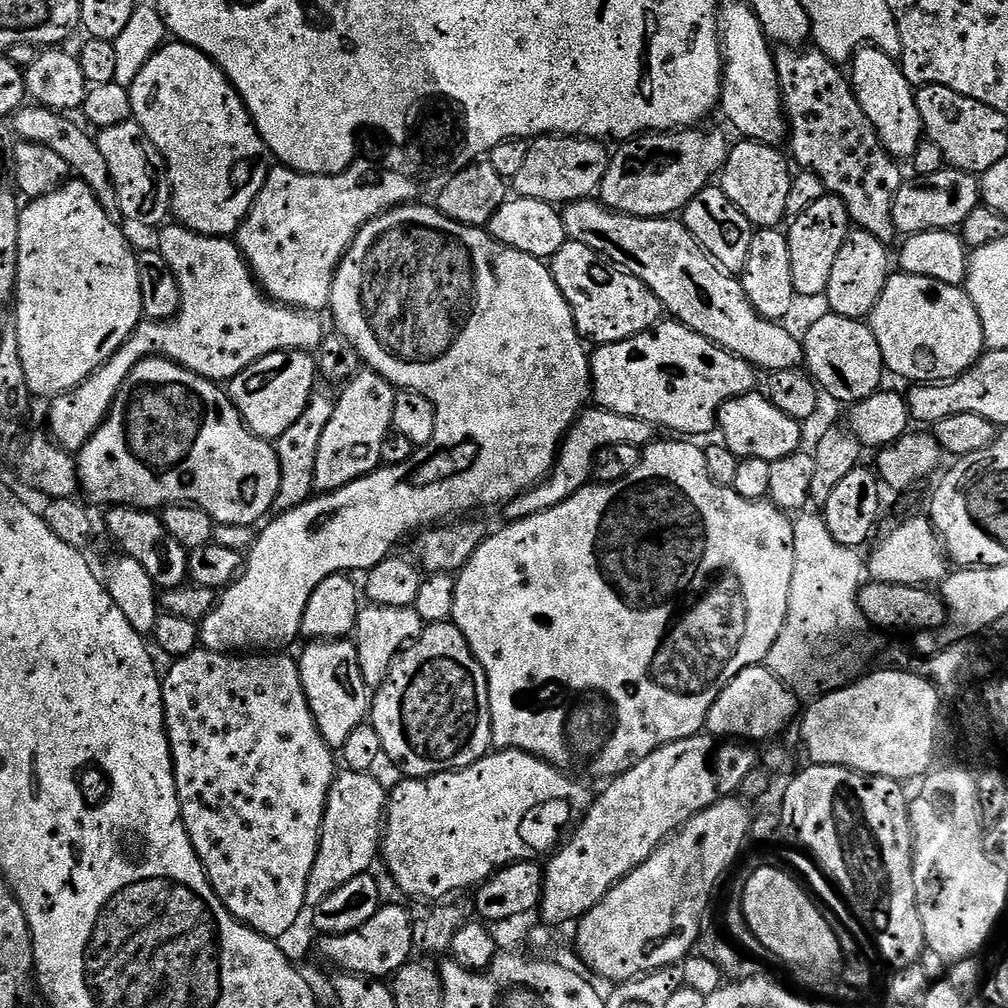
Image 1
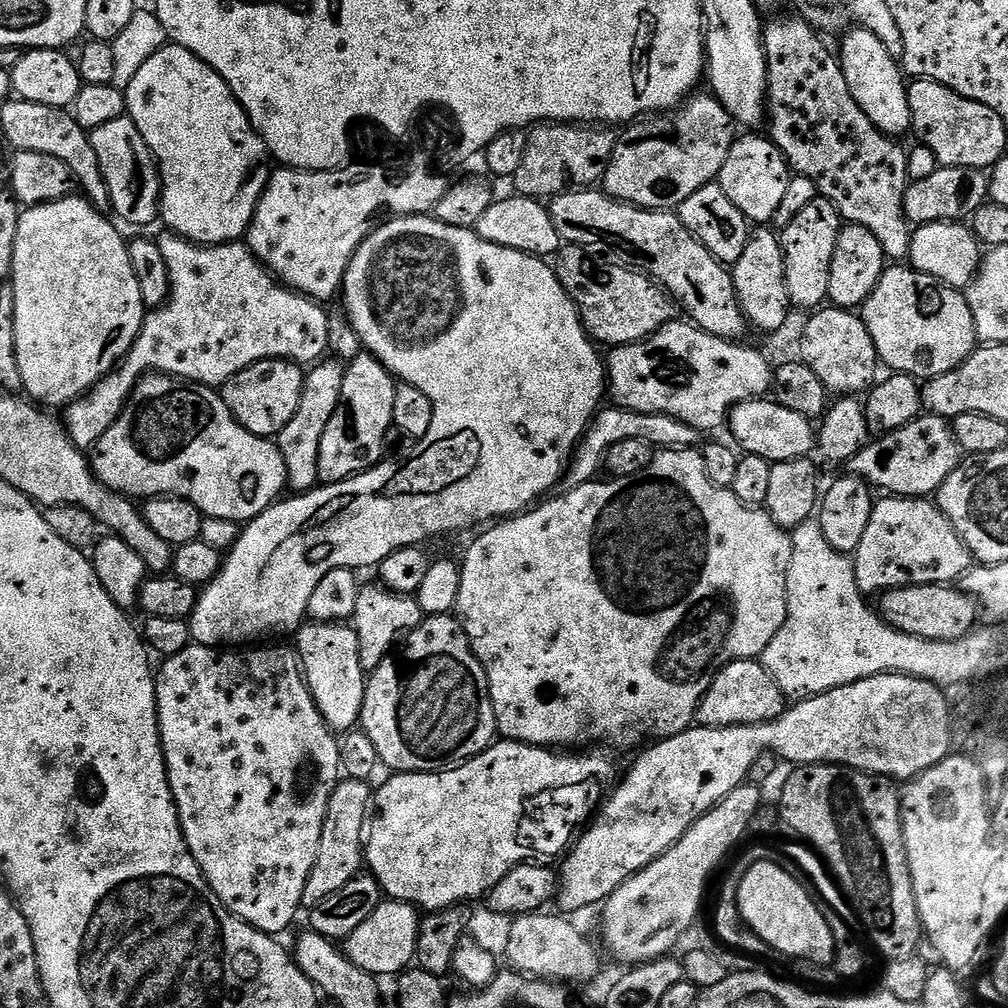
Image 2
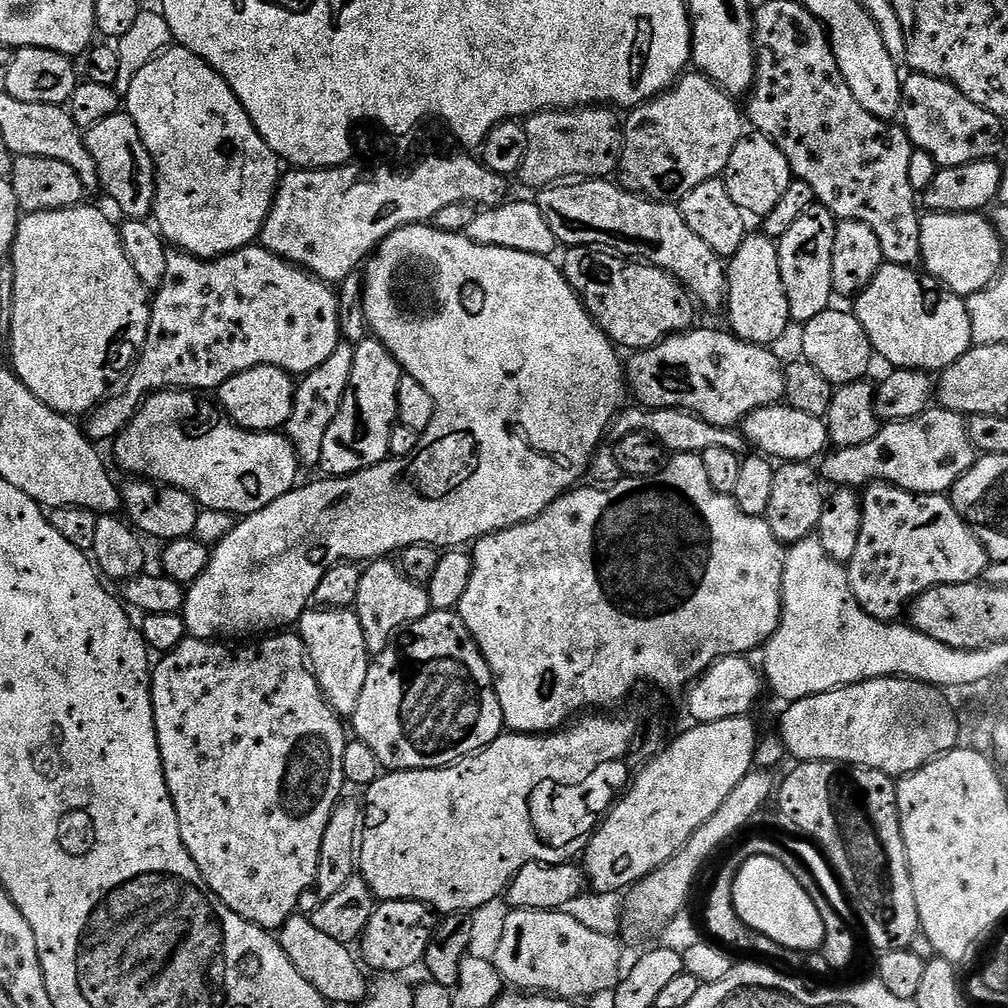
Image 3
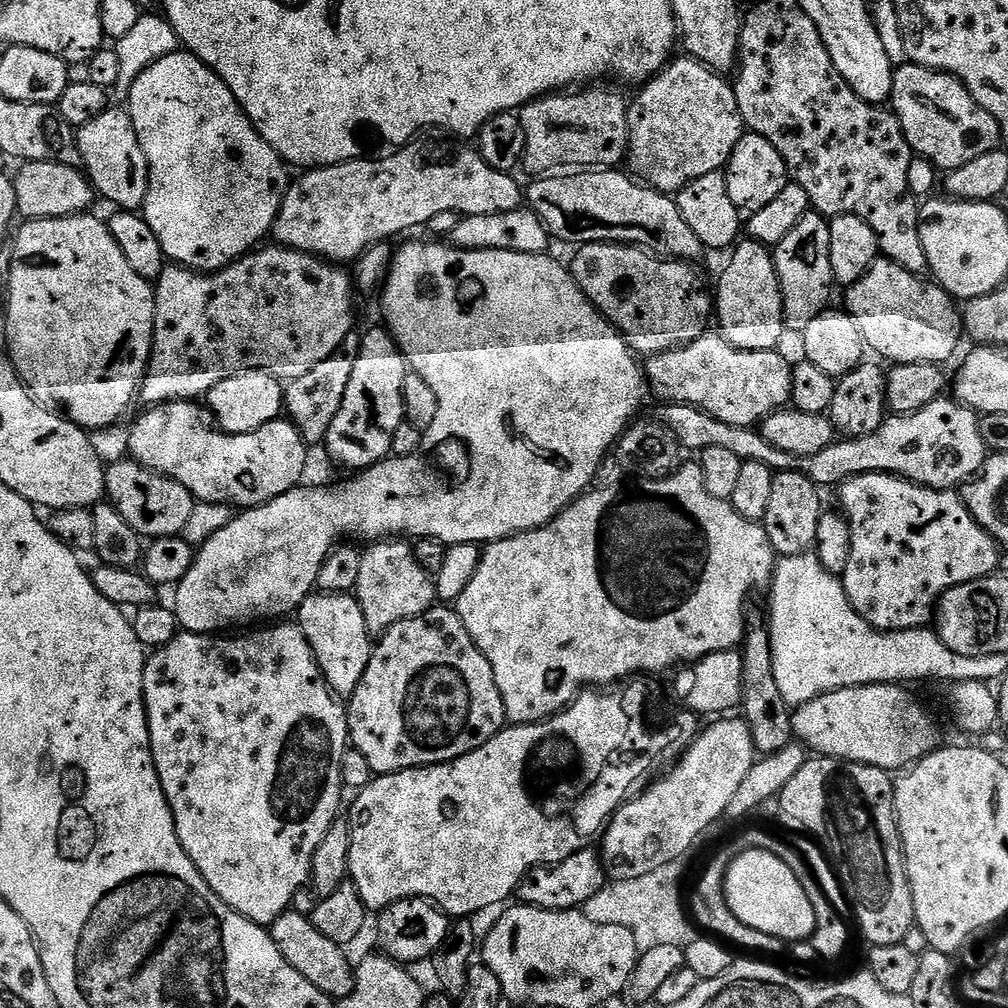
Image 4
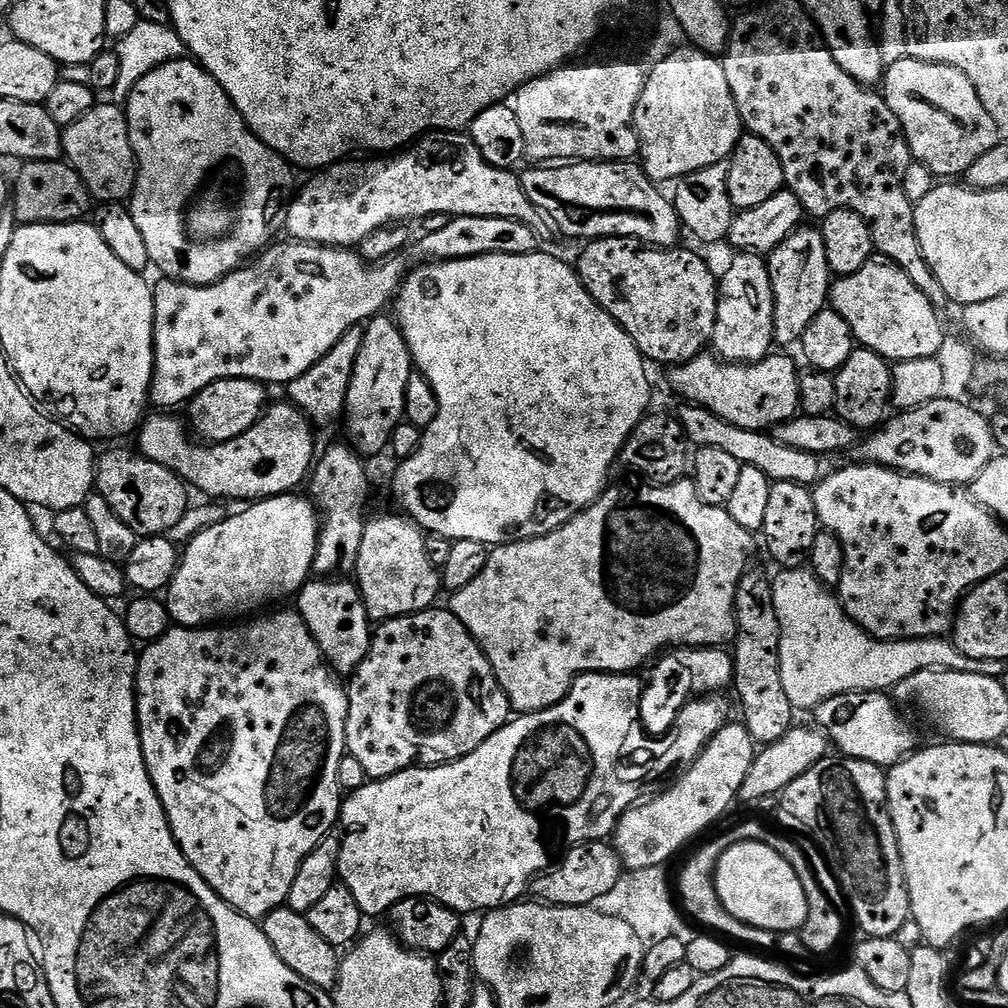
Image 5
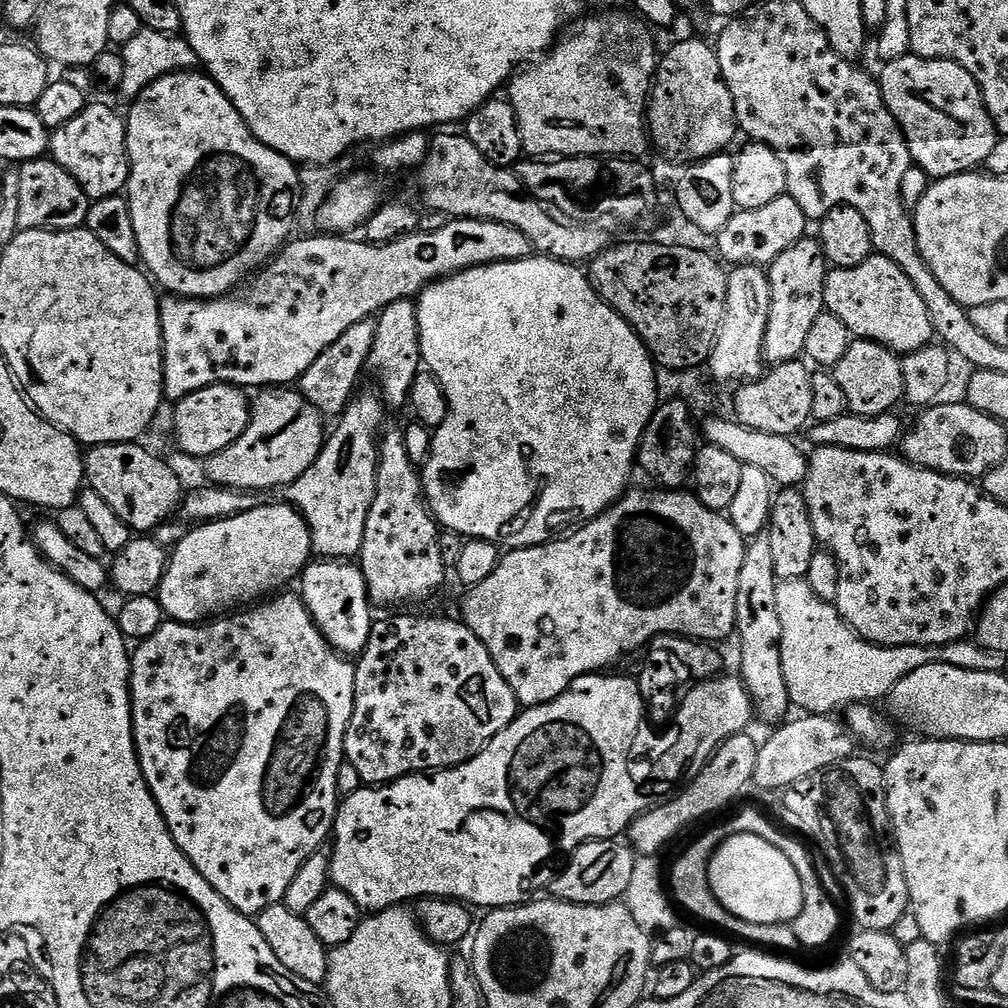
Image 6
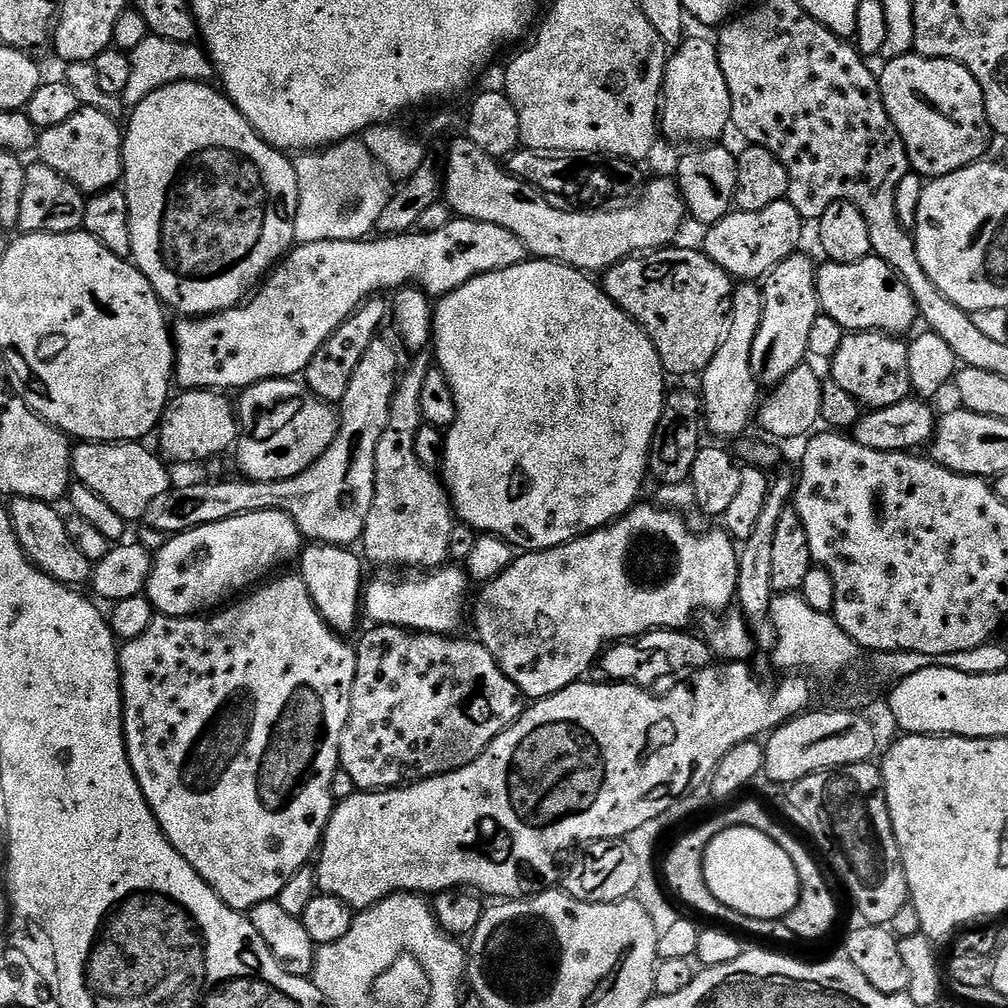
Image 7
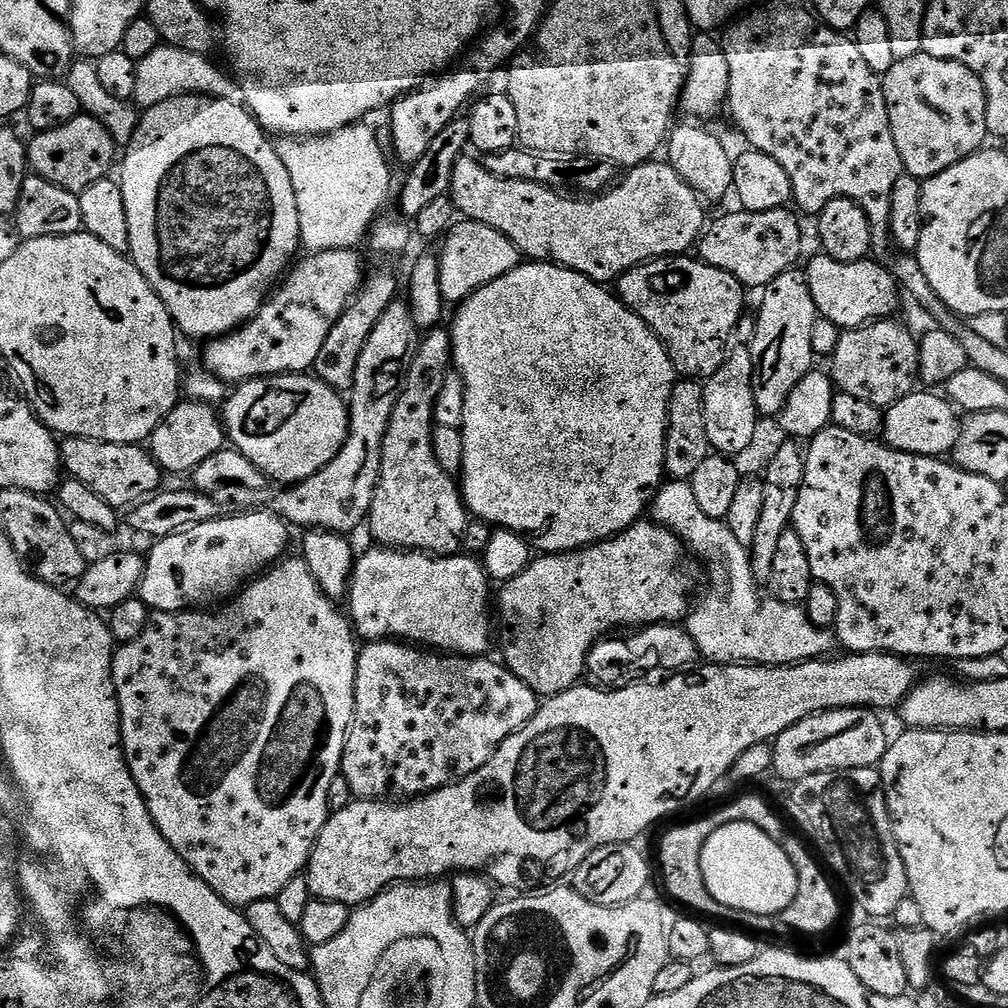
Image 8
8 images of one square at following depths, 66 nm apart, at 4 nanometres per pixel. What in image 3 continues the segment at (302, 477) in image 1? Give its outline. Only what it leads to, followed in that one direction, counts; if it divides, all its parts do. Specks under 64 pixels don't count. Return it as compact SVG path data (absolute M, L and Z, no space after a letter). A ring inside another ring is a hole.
M342 342L312 372L305 372L299 377L294 394L294 406L286 425L288 441L294 446L296 457L300 459L305 469L316 468L322 458L322 442L326 442L326 430L330 430L330 422L338 418L338 410L344 401L346 390L350 386L350 374L354 370L353 345Z

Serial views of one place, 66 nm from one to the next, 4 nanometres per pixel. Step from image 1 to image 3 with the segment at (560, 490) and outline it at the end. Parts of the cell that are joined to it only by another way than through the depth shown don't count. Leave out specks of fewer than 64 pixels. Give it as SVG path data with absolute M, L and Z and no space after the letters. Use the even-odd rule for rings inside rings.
M625 407L620 415L612 421L610 432L613 437L629 436L635 432L649 432L664 447L665 453L677 456L682 454L699 456L700 453L710 450L714 446L725 450L734 450L738 453L745 451L746 441L736 428L719 428L706 422L701 416L696 416L692 412L684 412L680 408L635 407Z

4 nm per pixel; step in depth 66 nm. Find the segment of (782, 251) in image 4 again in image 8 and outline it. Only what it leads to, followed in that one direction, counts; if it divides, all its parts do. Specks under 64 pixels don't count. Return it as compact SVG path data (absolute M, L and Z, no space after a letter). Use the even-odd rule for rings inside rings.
M800 270L778 274L778 278L763 289L761 296L764 297L760 300L760 312L755 313L756 333L750 342L754 402L761 417L776 418L786 406L790 390L794 390L794 386L798 386L798 382L802 382L804 375L813 367L810 334L814 334L818 313L810 294L808 277Z

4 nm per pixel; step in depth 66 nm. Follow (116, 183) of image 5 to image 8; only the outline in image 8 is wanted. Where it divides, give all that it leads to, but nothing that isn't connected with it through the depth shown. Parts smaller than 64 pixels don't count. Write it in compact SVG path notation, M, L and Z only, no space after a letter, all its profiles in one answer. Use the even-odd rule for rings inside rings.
M75 116L66 126L37 132L27 141L28 167L33 173L54 186L62 186L74 193L86 191L94 182L105 179L118 160L118 145L110 138L110 132L93 116Z

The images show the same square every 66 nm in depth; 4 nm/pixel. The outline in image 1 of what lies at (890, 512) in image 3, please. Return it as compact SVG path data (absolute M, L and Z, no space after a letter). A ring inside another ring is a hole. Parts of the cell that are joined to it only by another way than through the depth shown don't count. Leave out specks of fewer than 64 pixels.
M927 515L908 516L901 524L894 525L889 532L882 532L879 533L880 541L878 536L871 545L872 553L867 553L866 556L866 572L872 580L928 586L931 585L931 580L940 582L948 575L950 561L944 550L944 542Z

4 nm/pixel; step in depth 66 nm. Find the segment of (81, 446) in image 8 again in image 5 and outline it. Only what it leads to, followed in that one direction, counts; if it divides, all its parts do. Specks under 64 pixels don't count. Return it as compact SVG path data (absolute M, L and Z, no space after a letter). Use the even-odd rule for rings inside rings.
M120 446L109 447L112 449L96 461L95 491L102 498L106 498L106 502L110 502L110 510L114 510L114 514L118 514L118 518L122 518L122 522L126 522L126 526L130 526L130 530L134 530L137 537L165 535L172 526L181 521L182 516L189 510L189 485L181 480L177 472L171 472L166 466L146 458L138 450L132 449L131 452L128 448L116 447Z

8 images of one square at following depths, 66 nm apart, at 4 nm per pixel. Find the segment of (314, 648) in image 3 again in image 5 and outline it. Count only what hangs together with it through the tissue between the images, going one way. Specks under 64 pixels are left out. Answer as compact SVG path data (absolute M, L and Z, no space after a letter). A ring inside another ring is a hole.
M312 578L300 589L299 600L299 614L306 622L314 642L318 642L331 671L336 674L355 672L366 658L374 631L360 589L348 578Z

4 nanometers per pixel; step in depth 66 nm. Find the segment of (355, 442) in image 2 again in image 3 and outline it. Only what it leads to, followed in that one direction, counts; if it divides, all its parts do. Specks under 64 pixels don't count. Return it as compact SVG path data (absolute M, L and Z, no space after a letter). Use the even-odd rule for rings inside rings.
M369 338L361 340L355 345L354 370L350 374L350 386L344 395L342 406L338 410L338 418L330 422L330 430L326 430L326 442L322 442L322 458L319 462L321 469L325 468L327 475L332 478L353 476L355 472L361 472L367 468L380 464L389 459L388 447L390 446L390 434L396 427L396 411L398 410L398 382L402 375L400 363L386 350L381 340Z

